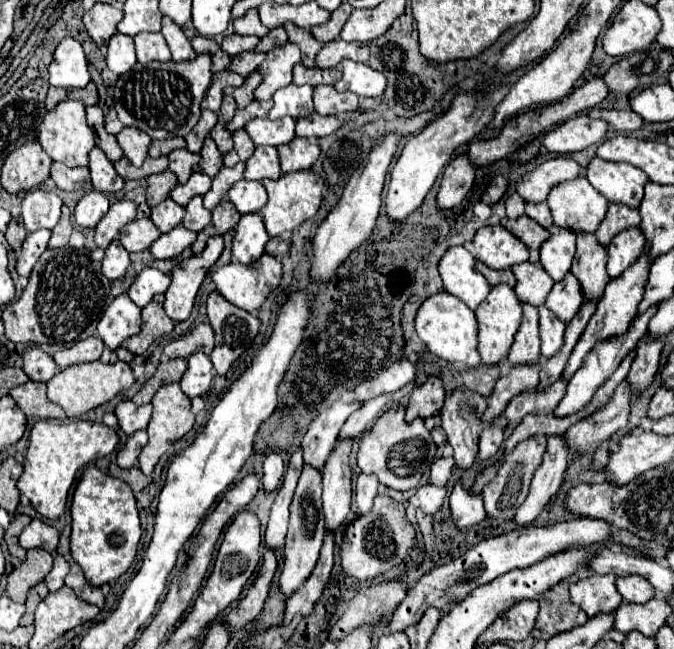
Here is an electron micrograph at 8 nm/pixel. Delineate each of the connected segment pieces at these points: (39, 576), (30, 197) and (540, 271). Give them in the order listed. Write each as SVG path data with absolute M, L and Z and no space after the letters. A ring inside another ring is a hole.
M41 549L27 551L27 561L15 567L13 573L9 575L7 595L15 603L25 603L27 591L45 579L45 575L53 569L53 561L55 557L47 551L41 551Z
M27 191L23 199L23 223L27 231L37 229L53 229L59 223L63 201L53 191Z
M521 263L513 267L513 273L517 277L515 293L521 303L529 303L533 307L539 307L545 303L545 297L549 295L551 287L555 285L553 279L549 279L549 273L541 267L541 263Z

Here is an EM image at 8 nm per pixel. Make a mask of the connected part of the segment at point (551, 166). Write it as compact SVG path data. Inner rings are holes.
M557 157L557 159L551 159L551 161L543 163L543 165L539 165L535 171L527 173L523 177L523 181L517 183L517 193L525 201L539 203L539 201L545 201L547 199L549 191L557 183L583 177L585 171L587 169L581 167L577 161L567 159L567 157Z

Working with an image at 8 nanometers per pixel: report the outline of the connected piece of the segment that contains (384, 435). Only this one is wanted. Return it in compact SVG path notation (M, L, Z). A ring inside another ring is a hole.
M397 405L385 411L377 423L373 425L371 433L361 437L357 465L363 473L373 473L379 481L397 491L417 489L423 473L433 465L437 445L433 443L431 431L425 427L423 419L415 419L413 423L405 421L405 405Z

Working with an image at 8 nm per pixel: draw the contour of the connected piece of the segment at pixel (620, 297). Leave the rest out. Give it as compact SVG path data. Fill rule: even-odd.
M645 249L645 255L635 263L631 265L621 277L613 279L607 287L605 287L605 293L601 297L601 301L597 303L597 311L595 315L591 317L585 333L581 335L579 343L575 345L571 357L569 357L569 363L567 363L567 369L565 369L565 375L563 379L569 379L575 375L577 369L581 369L581 363L585 361L585 355L589 355L589 351L601 343L601 339L611 339L613 335L621 335L621 331L627 331L629 329L629 323L635 319L637 315L637 305L641 303L643 299L643 287L645 287L645 281L647 281L647 275L649 275L649 267L647 267L647 249Z

